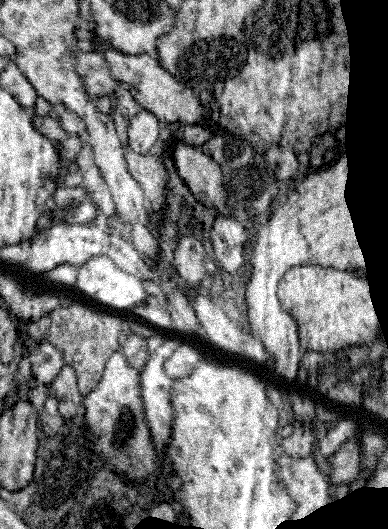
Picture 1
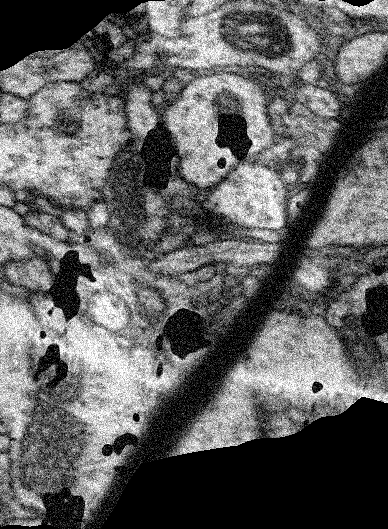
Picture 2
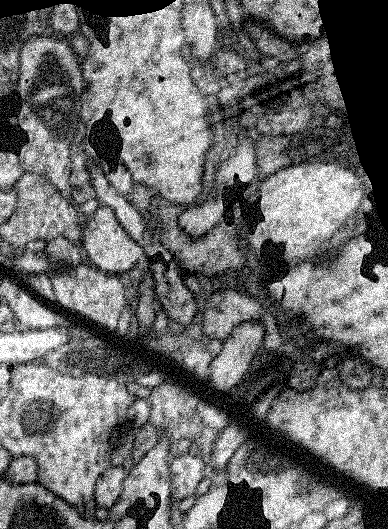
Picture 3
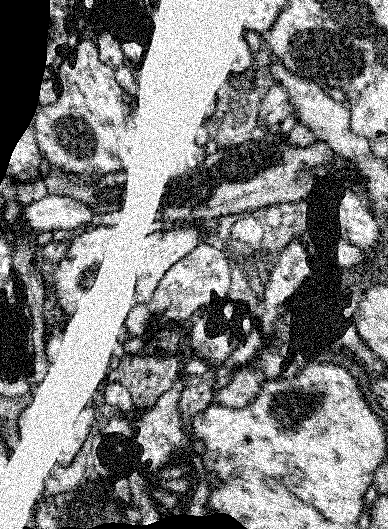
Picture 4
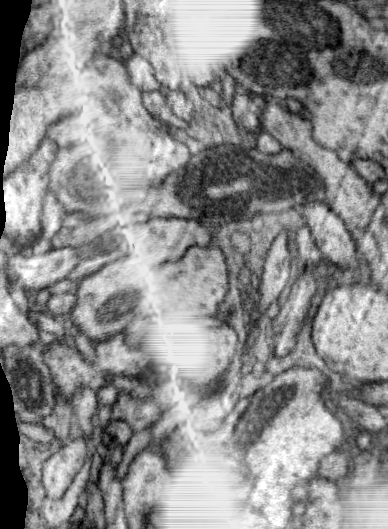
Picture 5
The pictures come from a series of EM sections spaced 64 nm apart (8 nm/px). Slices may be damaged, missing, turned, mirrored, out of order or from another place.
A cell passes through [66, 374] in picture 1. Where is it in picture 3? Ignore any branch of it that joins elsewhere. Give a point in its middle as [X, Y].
[5, 170]

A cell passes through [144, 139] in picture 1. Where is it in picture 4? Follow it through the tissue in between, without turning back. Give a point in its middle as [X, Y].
[275, 107]

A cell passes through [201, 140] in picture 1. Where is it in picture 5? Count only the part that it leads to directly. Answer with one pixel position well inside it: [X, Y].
[266, 144]

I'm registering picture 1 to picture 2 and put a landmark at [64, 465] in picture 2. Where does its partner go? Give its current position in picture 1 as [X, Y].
[300, 30]

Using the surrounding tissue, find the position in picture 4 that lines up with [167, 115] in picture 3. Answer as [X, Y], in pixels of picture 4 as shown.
[327, 455]

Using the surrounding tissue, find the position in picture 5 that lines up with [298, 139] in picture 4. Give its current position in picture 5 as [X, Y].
[268, 148]

